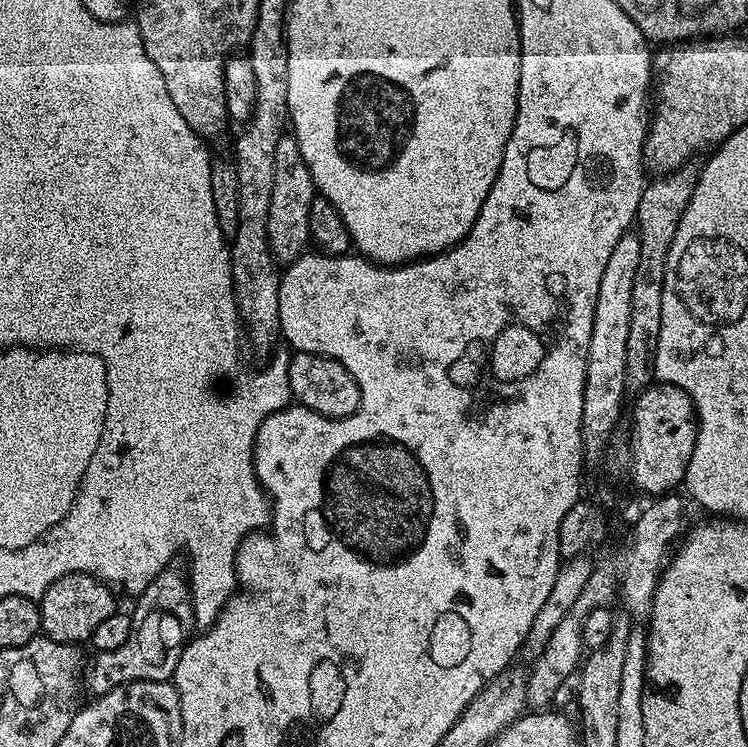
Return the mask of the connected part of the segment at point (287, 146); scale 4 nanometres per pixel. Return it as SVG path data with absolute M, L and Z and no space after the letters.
M281 136L274 146L274 192L270 194L270 212L266 218L268 245L273 258L281 265L290 265L305 255L312 234L310 210L317 196L316 184L306 166L306 158L302 158L302 150L298 150L295 136Z

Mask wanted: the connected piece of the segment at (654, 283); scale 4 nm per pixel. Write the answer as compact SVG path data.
M689 162L675 172L657 175L653 182L645 183L644 193L638 202L634 221L635 231L640 237L640 259L638 271L634 274L634 287L630 293L630 338L626 338L626 389L629 393L639 394L657 379L656 351L658 334L662 334L662 298L664 297L664 275L666 258L670 254L670 245L674 234L678 234L678 222L688 209L692 200L696 179L700 168Z

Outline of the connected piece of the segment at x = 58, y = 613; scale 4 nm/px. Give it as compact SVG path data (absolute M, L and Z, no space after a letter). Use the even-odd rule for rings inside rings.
M72 572L68 576L58 578L46 590L40 605L40 631L59 644L75 644L77 646L91 641L94 626L99 626L105 618L117 612L118 604L113 589L94 576L84 576L80 572Z

